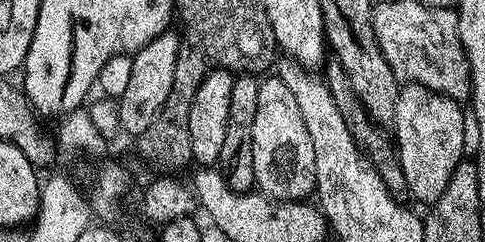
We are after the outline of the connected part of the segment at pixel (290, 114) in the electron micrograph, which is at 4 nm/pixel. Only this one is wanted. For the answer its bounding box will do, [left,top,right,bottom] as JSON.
[252,77,316,203]

